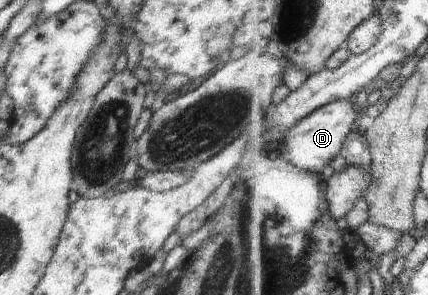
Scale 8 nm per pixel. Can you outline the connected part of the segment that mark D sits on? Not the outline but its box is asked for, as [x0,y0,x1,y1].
[275,99,357,175]

